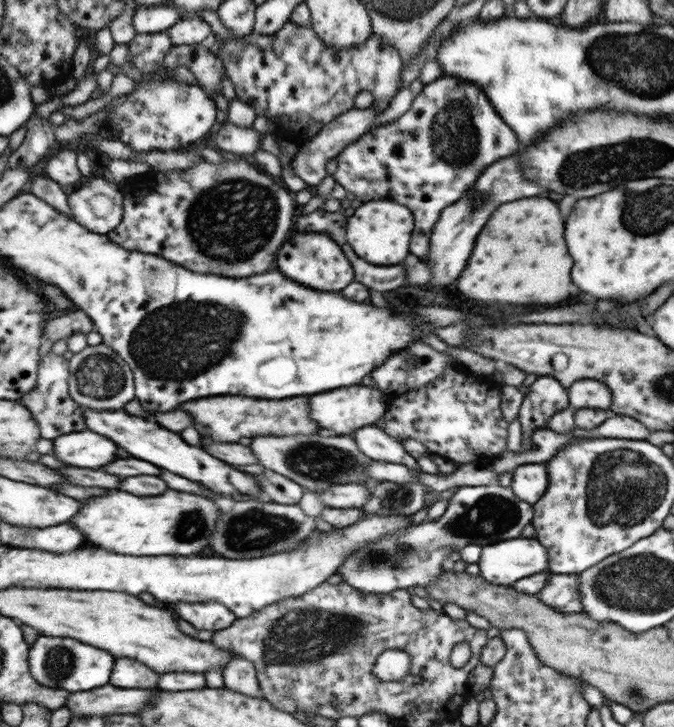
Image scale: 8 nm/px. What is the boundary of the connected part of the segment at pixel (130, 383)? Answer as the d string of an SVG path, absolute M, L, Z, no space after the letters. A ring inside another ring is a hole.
M106 343L89 346L75 354L71 361L71 396L84 408L98 411L125 410L138 398L135 372L130 363Z

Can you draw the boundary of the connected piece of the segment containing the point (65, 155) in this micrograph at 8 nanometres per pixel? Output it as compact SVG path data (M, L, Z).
M72 150L54 155L48 160L46 169L48 175L69 191L77 191L87 180L78 168L78 152Z

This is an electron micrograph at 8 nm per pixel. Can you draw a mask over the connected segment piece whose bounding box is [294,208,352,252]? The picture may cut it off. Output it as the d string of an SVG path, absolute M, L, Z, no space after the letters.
M317 208L314 212L300 213L294 223L296 232L324 232L328 236L332 236L332 240L336 240L340 244L340 248L344 248L344 252L352 250L346 242L346 224L347 213L342 209L338 212L326 212L324 208Z

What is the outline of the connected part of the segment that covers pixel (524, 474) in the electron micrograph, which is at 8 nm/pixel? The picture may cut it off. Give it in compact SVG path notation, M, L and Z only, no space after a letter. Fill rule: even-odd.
M544 464L519 465L510 474L510 487L513 493L524 502L533 505L549 485Z

